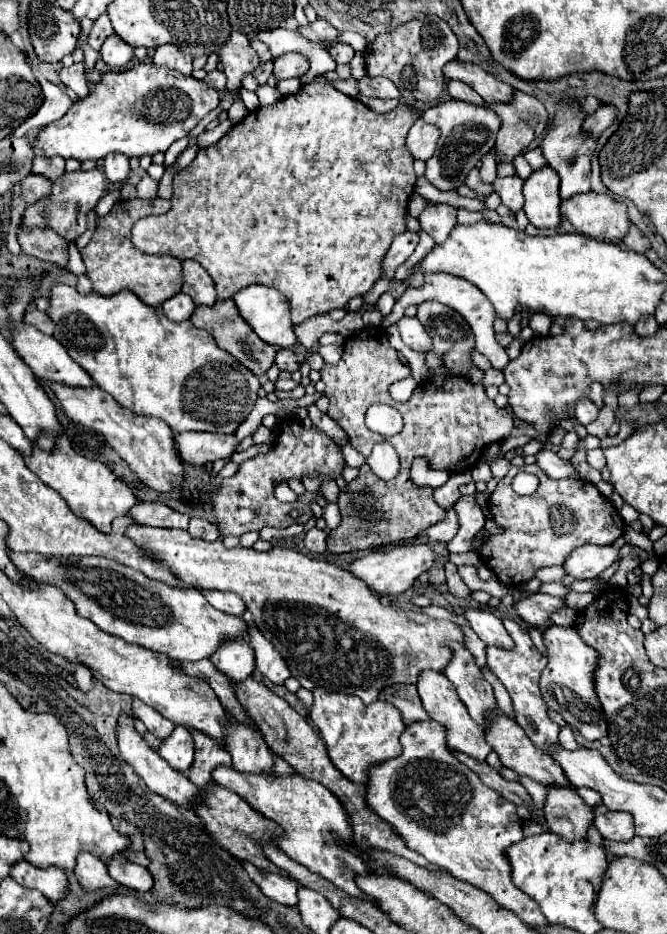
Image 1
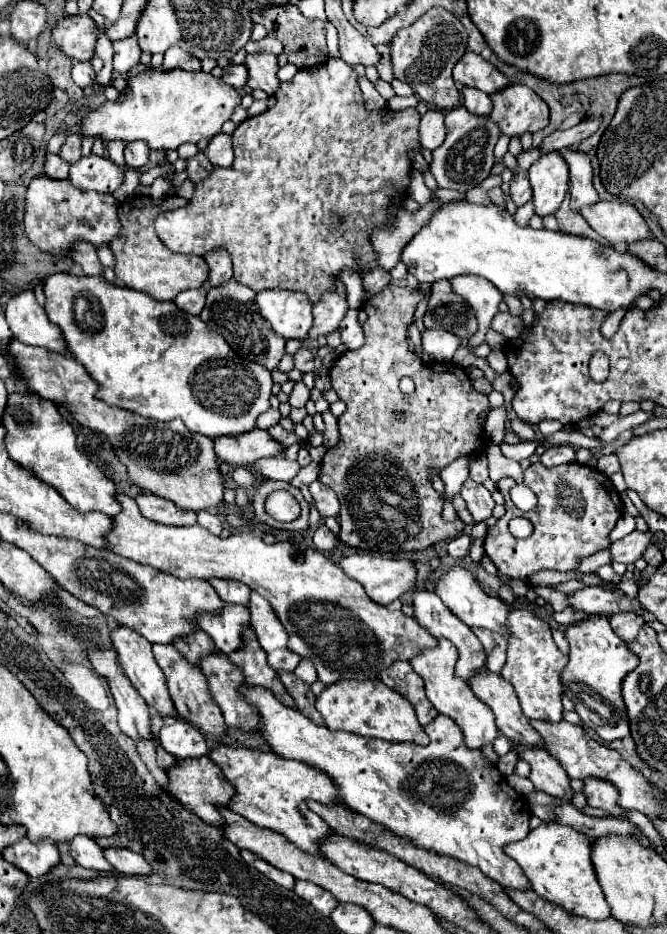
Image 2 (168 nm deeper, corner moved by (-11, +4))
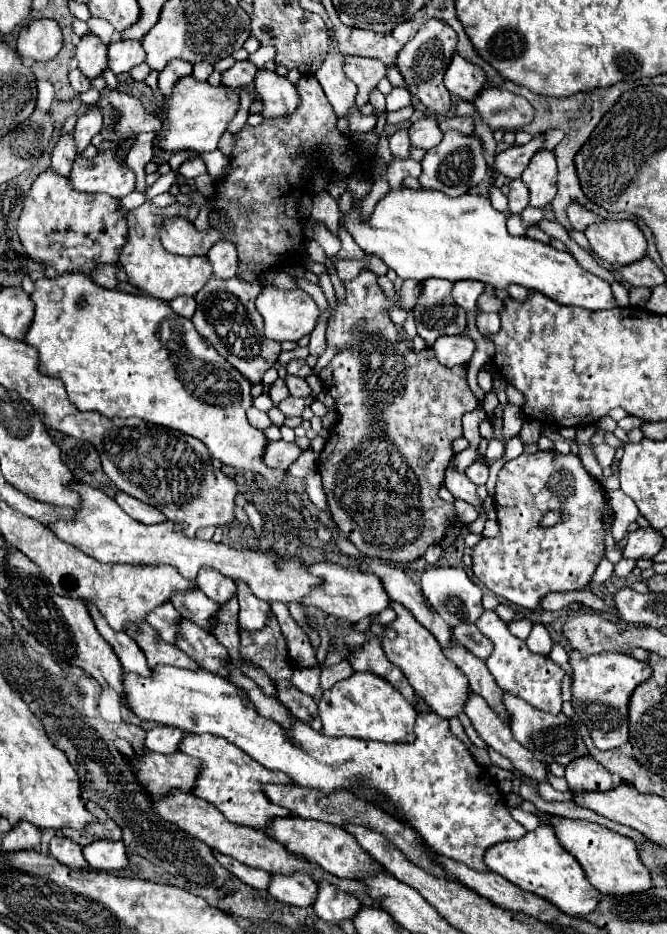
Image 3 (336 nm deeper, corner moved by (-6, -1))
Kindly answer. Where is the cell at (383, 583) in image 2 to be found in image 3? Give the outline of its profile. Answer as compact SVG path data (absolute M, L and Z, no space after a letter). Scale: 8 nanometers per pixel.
M321 562L313 564L309 568L311 574L323 578L323 586L315 588L307 598L303 598L305 604L311 604L325 614L333 614L337 618L349 620L349 622L359 622L371 614L379 614L389 606L389 596L381 584L381 580L367 572L361 570L359 566L341 566L341 564L331 564L331 562Z

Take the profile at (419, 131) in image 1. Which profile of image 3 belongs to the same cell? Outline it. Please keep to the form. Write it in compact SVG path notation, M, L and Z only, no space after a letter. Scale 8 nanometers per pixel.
M425 116L413 122L413 126L409 128L409 138L415 148L431 150L435 148L435 144L439 144L439 140L443 138L443 132L433 116Z

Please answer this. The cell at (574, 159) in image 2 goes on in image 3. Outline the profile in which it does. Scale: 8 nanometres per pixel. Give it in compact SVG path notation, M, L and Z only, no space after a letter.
M571 202L571 204L569 204L567 214L569 214L569 222L571 222L573 230L585 230L589 224L593 224L593 222L599 222L599 220L601 220L601 216L599 216L599 214L591 212L591 210L583 208L581 204L575 204L575 202Z

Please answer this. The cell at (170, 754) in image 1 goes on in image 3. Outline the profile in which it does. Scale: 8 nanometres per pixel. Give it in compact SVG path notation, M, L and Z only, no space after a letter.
M155 726L153 730L147 732L145 746L147 746L151 752L159 752L159 754L179 752L179 744L181 744L183 736L185 736L185 734L183 734L179 728Z

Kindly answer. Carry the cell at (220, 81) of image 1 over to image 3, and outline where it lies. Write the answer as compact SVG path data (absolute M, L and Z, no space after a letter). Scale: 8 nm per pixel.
M249 60L235 62L233 68L229 68L221 74L221 84L227 86L227 88L233 88L233 90L235 88L245 88L253 82L255 72L257 72L257 68Z

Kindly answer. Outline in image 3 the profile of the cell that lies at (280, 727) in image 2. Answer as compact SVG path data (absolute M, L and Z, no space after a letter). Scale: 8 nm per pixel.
M159 666L159 668L153 670L153 676L151 676L151 678L143 678L143 676L137 676L137 674L123 674L123 684L125 684L125 692L127 692L125 702L129 704L131 712L133 712L135 716L139 716L141 720L155 720L155 722L159 722L159 724L175 726L175 728L181 728L183 732L191 732L191 734L207 734L207 732L209 732L209 734L221 736L221 738L229 740L231 744L239 746L243 752L247 752L251 758L255 758L255 760L257 760L259 764L263 764L265 768L269 768L269 770L281 770L281 772L289 774L299 786L315 788L315 790L319 790L323 796L329 796L329 794L333 794L333 792L337 792L337 790L347 790L347 792L351 792L351 794L355 794L357 798L363 798L363 800L367 800L367 802L381 802L381 804L385 804L385 806L389 804L389 806L391 806L389 812L391 812L391 814L395 812L399 820L403 820L409 828L417 830L417 834L425 840L425 844L427 844L429 848L433 848L433 850L435 850L437 854L441 854L441 856L447 856L447 858L453 858L453 860L457 860L457 862L463 862L463 864L471 866L473 870L479 870L479 872L489 872L489 870L491 870L491 868L485 866L483 854L485 854L485 850L491 848L493 844L507 842L507 840L519 840L521 836L525 836L525 828L511 816L509 808L505 806L505 798L503 798L501 790L497 788L497 780L487 772L487 768L479 766L479 764L475 762L475 758L471 756L471 752L451 734L449 722L447 722L445 718L433 714L433 712L425 712L425 714L419 714L419 716L417 716L417 740L415 740L415 742L411 742L411 744L385 744L385 742L365 742L365 740L359 740L359 738L345 738L345 736L343 736L343 738L329 738L329 736L323 736L321 732L313 730L309 724L305 724L305 722L301 722L301 720L297 720L297 718L291 720L291 728L289 728L289 732L287 732L287 730L283 730L281 724L275 724L273 720L267 720L265 716L259 716L259 714L251 708L251 702L247 700L247 694L245 694L241 688L235 688L235 684L231 684L229 680L225 680L225 678L221 678L221 676L215 676L215 674L207 672L207 670L191 672L191 670L181 670L181 668L171 668L171 666Z

